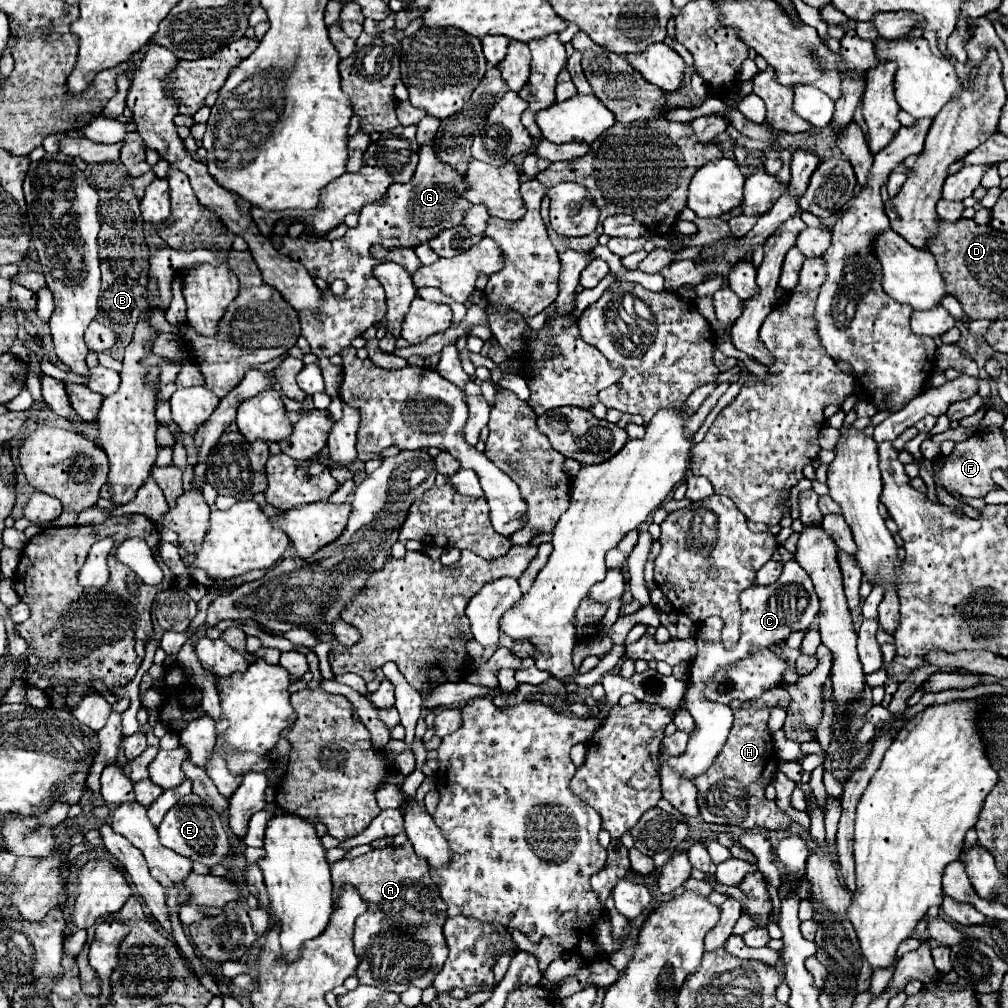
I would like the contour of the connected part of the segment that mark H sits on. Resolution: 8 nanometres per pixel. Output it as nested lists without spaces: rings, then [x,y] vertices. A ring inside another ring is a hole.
[[[777,686],[761,700],[749,700],[749,702],[739,702],[733,700],[731,710],[735,714],[735,724],[731,728],[731,736],[727,738],[723,750],[715,758],[713,766],[695,778],[695,786],[699,790],[699,812],[705,822],[715,822],[715,824],[735,824],[743,828],[755,828],[763,826],[769,830],[783,830],[789,826],[791,818],[783,814],[775,802],[769,802],[765,798],[765,786],[771,782],[777,770],[777,754],[773,746],[773,738],[767,732],[767,720],[769,712],[774,706],[782,706],[787,709],[789,706],[789,692],[785,686]],[[725,778],[735,780],[735,782],[725,782]]]

